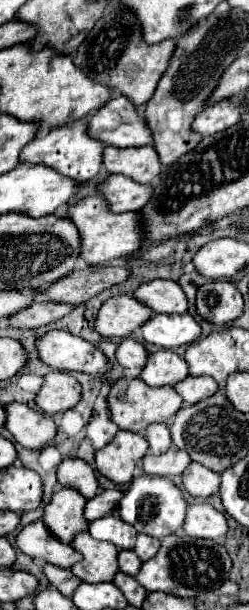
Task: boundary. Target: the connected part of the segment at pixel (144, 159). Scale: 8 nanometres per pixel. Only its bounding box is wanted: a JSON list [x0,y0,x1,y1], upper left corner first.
[103,145,161,185]

